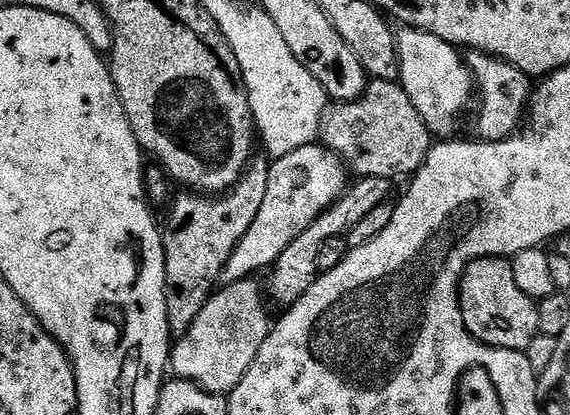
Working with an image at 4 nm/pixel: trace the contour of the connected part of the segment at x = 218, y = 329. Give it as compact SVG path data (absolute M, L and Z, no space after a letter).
M250 278L218 287L207 306L199 310L195 326L172 345L171 372L176 379L189 380L203 390L218 394L231 393L239 386L243 374L247 374L251 362L255 362L259 346L267 342L271 327L269 308L265 305L267 292L257 282Z

